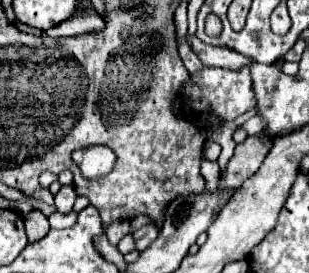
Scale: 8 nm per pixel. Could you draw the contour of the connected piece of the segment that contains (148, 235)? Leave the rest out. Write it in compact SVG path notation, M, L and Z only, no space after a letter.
M151 222L151 224L145 224L139 230L135 230L133 236L137 242L137 250L145 250L145 246L151 246L151 242L155 242L155 238L159 236L159 228Z

